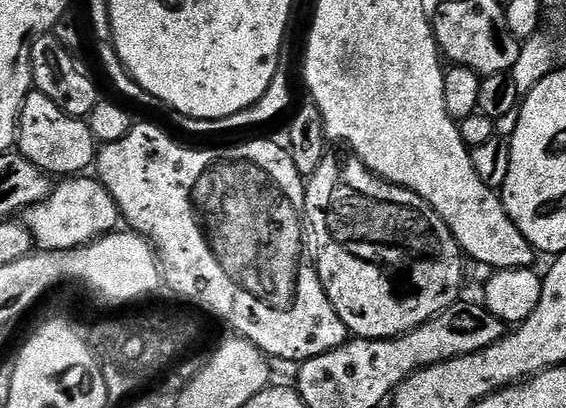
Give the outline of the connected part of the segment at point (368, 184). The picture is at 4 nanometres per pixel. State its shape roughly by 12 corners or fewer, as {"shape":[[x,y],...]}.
{"shape":[[352,156],[305,197],[349,335],[461,301],[466,255],[422,196]]}

